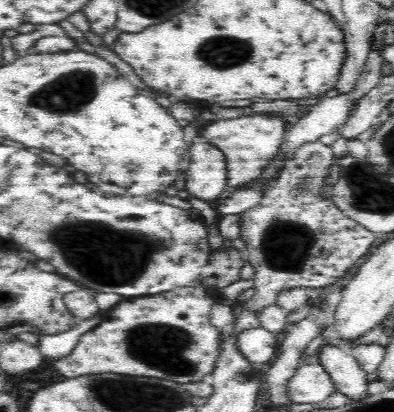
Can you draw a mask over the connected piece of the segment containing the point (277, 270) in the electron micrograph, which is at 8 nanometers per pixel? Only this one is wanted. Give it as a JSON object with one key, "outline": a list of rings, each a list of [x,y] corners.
{"outline":[[[311,142],[294,151],[294,157],[285,163],[276,184],[264,194],[256,207],[250,207],[240,214],[240,239],[246,244],[247,261],[254,267],[254,295],[242,303],[246,311],[258,312],[275,304],[277,295],[283,289],[295,287],[321,288],[333,285],[346,271],[358,266],[360,257],[366,257],[376,233],[366,229],[357,221],[346,217],[330,199],[322,196],[326,178],[334,163],[332,146]]]}

